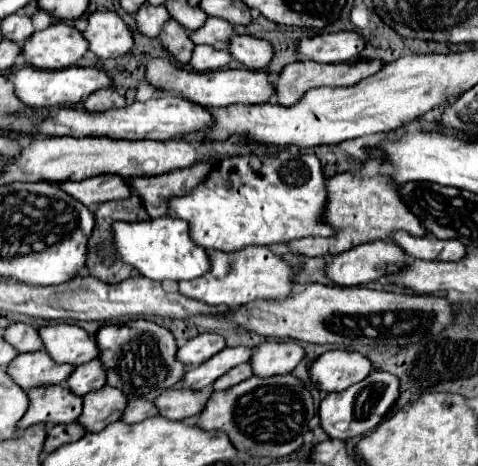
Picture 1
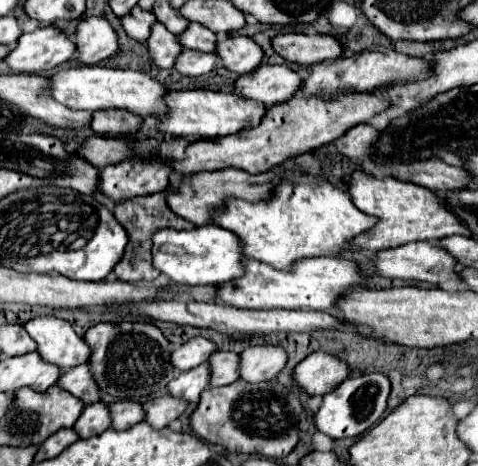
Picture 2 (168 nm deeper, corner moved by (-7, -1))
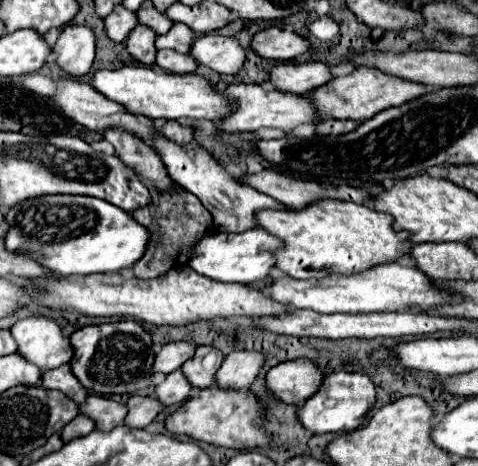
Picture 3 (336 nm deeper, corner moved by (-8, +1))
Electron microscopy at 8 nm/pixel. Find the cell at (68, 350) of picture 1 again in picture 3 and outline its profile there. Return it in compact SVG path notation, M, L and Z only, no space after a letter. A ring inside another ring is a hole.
M28 317L18 321L10 331L20 347L20 355L44 371L70 363L74 357L70 339L52 319Z

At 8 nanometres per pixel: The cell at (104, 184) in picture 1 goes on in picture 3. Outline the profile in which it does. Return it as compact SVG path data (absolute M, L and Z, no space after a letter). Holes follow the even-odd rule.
M156 119L154 123L156 123L154 125L156 133L168 137L170 141L176 141L178 145L186 145L188 141L192 141L192 129L190 127L182 127L176 121L160 121L160 119Z

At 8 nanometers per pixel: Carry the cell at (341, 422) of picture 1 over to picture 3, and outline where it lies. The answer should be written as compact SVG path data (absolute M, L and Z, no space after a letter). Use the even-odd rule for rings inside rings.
M338 371L324 377L320 391L300 407L298 419L312 433L346 433L358 429L366 421L366 415L374 403L376 387L368 375Z

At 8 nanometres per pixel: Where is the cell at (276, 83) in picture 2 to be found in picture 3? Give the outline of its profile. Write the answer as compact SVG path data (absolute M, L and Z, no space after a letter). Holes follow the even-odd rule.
M278 63L270 69L270 83L282 93L304 95L330 79L330 65L326 63Z

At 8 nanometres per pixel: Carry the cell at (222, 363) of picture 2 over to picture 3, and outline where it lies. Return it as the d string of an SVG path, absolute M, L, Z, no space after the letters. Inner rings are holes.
M202 345L196 349L194 357L182 365L186 379L198 389L212 387L216 383L216 373L224 361L224 353L216 347Z

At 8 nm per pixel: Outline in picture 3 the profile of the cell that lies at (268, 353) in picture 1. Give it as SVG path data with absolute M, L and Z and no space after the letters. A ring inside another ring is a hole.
M260 351L228 353L220 371L216 373L216 385L224 389L246 389L258 377L264 363L266 355Z

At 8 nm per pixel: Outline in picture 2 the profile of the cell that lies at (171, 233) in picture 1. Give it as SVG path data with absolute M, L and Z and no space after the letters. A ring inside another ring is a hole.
M205 225L191 231L163 229L153 235L155 267L179 285L223 285L227 281L241 279L245 275L243 259L243 243L235 233L219 225Z

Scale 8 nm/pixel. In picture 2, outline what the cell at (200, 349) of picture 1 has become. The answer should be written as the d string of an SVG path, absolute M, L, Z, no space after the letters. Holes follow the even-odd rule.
M193 337L191 341L183 343L179 349L175 349L171 353L171 365L179 371L193 369L193 367L205 363L213 351L217 351L215 343L211 343L205 337Z

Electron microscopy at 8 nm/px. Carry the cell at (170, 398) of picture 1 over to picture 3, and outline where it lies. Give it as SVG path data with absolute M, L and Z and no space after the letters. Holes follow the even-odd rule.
M132 395L126 405L128 405L128 415L124 423L138 429L148 427L164 409L164 405L156 401L156 397L140 397L140 395Z

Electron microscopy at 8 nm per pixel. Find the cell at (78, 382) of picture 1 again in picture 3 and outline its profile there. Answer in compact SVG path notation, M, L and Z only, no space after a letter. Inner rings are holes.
M62 365L58 369L44 371L42 373L42 387L44 389L58 389L58 391L62 391L64 395L68 395L78 405L82 405L86 401L86 397L88 397L88 391L74 377L70 365Z

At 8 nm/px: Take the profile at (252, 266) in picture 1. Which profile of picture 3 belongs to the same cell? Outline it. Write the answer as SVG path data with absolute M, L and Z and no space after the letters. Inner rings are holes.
M382 263L364 273L352 273L344 277L324 277L324 279L292 279L292 277L272 277L266 289L266 297L276 303L284 303L292 309L314 309L318 313L372 313L372 311L408 311L412 305L422 305L432 309L436 305L456 301L458 297L448 293L438 293L432 289L432 281L420 273L416 267L400 263Z

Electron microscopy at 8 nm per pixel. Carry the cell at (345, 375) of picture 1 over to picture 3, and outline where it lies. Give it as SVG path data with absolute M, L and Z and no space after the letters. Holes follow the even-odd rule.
M304 357L284 361L272 367L266 375L266 385L272 389L272 393L278 399L296 405L302 405L306 399L310 399L320 389L322 381L324 373L318 363Z

